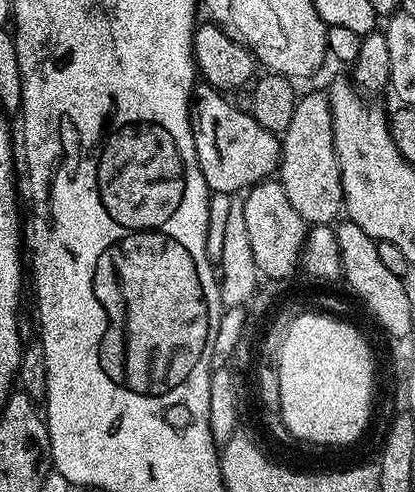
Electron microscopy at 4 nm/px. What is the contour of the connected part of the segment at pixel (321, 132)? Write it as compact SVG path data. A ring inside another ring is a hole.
M324 91L309 92L298 99L295 114L291 114L291 126L280 133L281 162L279 165L279 179L291 206L295 206L299 218L303 218L306 225L333 224L342 215L345 199L343 198L343 182L339 162L335 154L335 138L333 137L333 119L329 97Z

